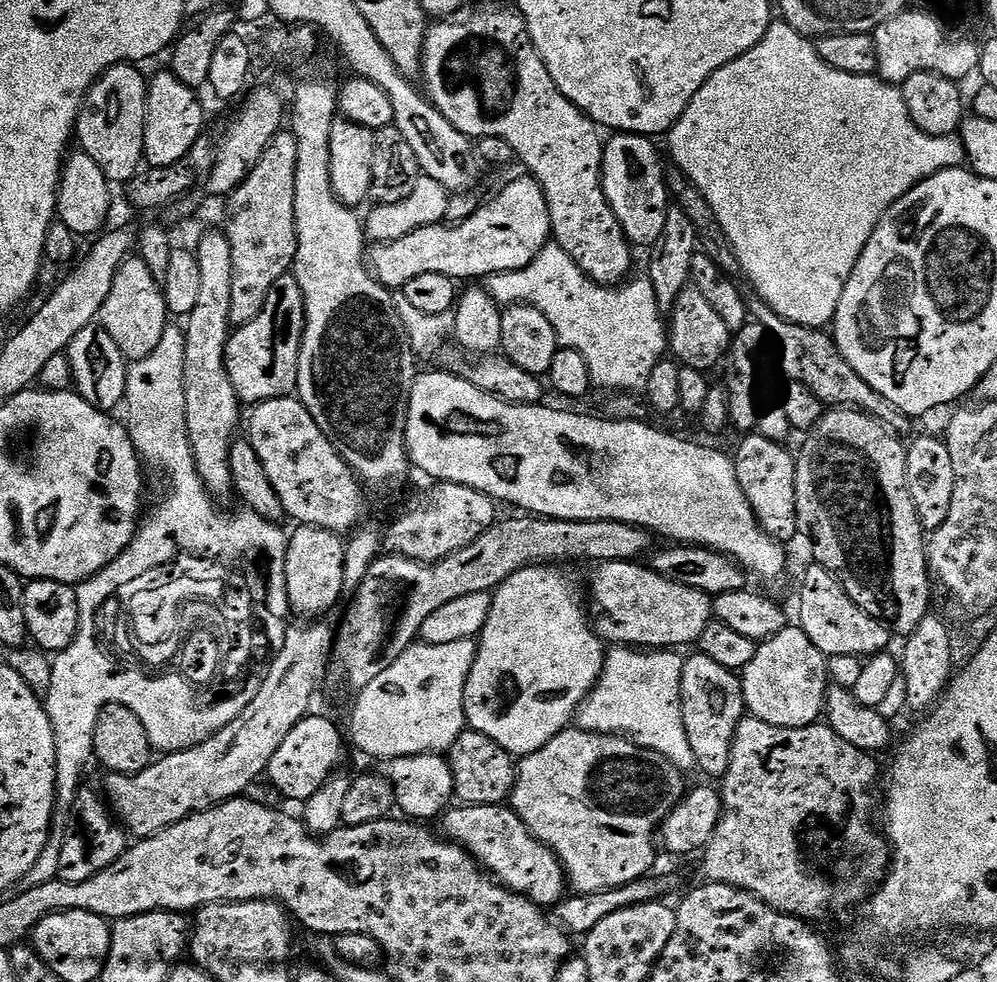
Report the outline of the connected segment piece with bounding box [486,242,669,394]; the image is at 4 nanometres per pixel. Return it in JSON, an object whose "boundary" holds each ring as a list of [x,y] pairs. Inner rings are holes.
{"boundary":[[[552,242],[532,259],[530,266],[522,270],[499,272],[487,277],[486,290],[501,306],[529,304],[542,310],[550,326],[554,326],[557,345],[561,348],[578,350],[578,354],[586,358],[586,367],[590,370],[590,378],[597,389],[612,388],[608,390],[632,394],[647,385],[650,370],[654,370],[654,366],[665,355],[669,343],[666,322],[665,319],[663,321],[660,318],[662,309],[656,302],[652,283],[647,278],[631,280],[619,286],[595,284],[566,254],[566,250],[562,250],[555,242]]]}

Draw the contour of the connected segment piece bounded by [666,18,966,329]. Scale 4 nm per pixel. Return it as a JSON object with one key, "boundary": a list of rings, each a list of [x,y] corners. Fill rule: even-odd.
{"boundary":[[[783,18],[773,19],[767,34],[754,47],[746,50],[746,54],[734,58],[734,62],[719,68],[706,81],[702,90],[694,94],[690,106],[686,106],[682,118],[678,118],[671,132],[667,133],[667,140],[668,148],[672,151],[671,163],[684,172],[688,183],[698,189],[709,203],[718,226],[725,232],[736,260],[740,263],[743,279],[748,279],[756,287],[753,288],[755,295],[771,306],[783,320],[818,329],[835,321],[842,290],[884,211],[898,202],[898,198],[902,198],[902,194],[906,194],[918,182],[944,168],[961,167],[966,160],[964,144],[959,135],[931,136],[914,126],[906,110],[904,93],[897,85],[888,84],[875,75],[855,76],[842,70],[834,70],[834,66],[826,66],[826,62],[822,62],[822,58],[816,53],[815,43],[809,37],[798,34],[798,30],[794,30],[794,26],[790,26]]]}

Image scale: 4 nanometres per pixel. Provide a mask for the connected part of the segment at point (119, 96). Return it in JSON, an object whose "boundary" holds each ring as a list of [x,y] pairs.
{"boundary":[[[119,64],[106,70],[88,91],[80,108],[80,116],[76,119],[74,136],[79,151],[94,158],[94,162],[98,162],[98,170],[102,170],[113,185],[127,185],[145,163],[144,123],[149,81],[146,76],[144,80],[140,70],[135,64]]]}

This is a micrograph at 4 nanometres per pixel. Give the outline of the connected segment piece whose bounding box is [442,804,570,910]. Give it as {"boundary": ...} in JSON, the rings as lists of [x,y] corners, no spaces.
{"boundary":[[[466,804],[452,806],[443,813],[443,835],[465,848],[480,867],[503,888],[533,900],[539,908],[555,909],[565,899],[570,885],[560,859],[540,840],[530,834],[526,822],[510,806],[504,804]]]}

